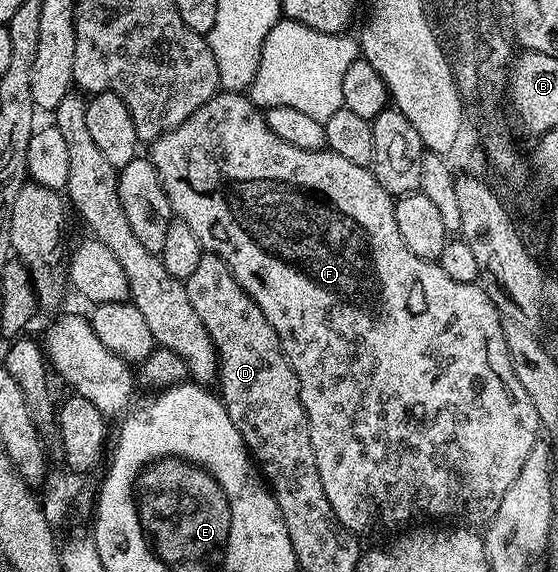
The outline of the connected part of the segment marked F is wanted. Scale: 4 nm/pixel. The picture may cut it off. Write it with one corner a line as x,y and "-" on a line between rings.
219,91
215,93
212,99
208,99
208,103
204,103
199,109
192,111
192,115
188,119
184,119
184,123
180,123
180,127
157,137
149,146
149,149
148,159
158,168
158,178
162,180
162,186
170,200
171,214
191,228
192,233
206,253
216,254
226,264
228,271
236,279
236,283
240,283
240,287
253,299
256,307
260,307
260,311
264,311
268,323
272,323
272,327
282,344
284,355
298,380
298,394
302,400
304,411
308,415
312,451
316,459
316,467
320,471
320,483
324,487
324,495
328,499
328,503
332,503
332,511
338,522
355,535
363,535
362,533
368,532
373,525
398,525
401,521
414,521
417,517
439,517
442,520
439,522
461,523
466,527
489,525
490,520
494,518
496,511
500,508
500,499
504,499
508,487
512,487
516,475
520,475
520,467
524,467
524,459
528,459
528,451
532,451
532,447
540,440
540,433
538,433
540,422
538,412
528,395
528,391
524,391
524,387
520,387
520,379
516,379
516,371
510,362
508,347
502,330
503,320
485,288
478,283
473,285
456,283
456,279
444,275
444,271
438,266
437,261
425,261
416,255
412,255
412,251
408,251
408,243
404,243
404,238
400,235
400,227
396,227
395,198
391,197
388,191
384,191
384,187
380,187
380,183
376,183
376,175
372,170
360,163
348,163
348,159
344,159
344,155
336,155
327,148
317,151
304,151
300,147
292,147
288,143
284,143
284,139
280,139
280,135
276,135
276,131
272,131
272,127
268,127
265,112
255,105
245,92

